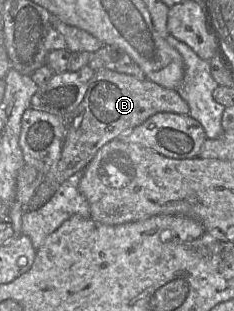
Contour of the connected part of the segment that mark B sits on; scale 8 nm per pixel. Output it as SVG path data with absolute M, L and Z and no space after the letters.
M108 69L96 71L89 83L83 101L72 113L63 118L66 125L66 132L60 158L52 165L49 171L43 175L41 183L28 204L25 206L25 211L37 210L42 207L51 199L64 181L74 174L81 174L90 161L95 157L99 149L105 144L117 139L131 129L141 125L152 115L160 112L189 115L189 106L177 90L167 89L152 81L139 80L134 76Z

